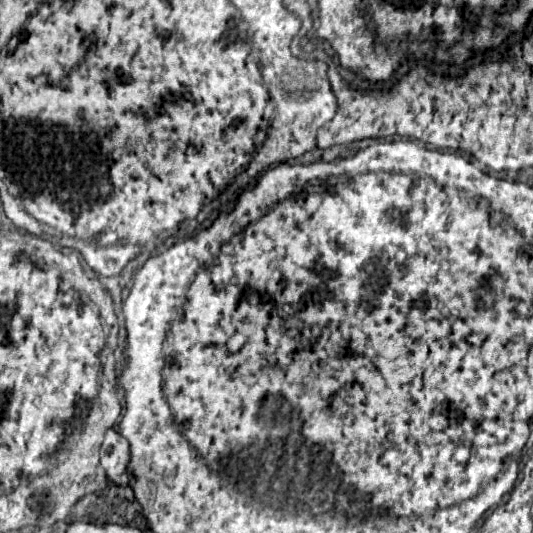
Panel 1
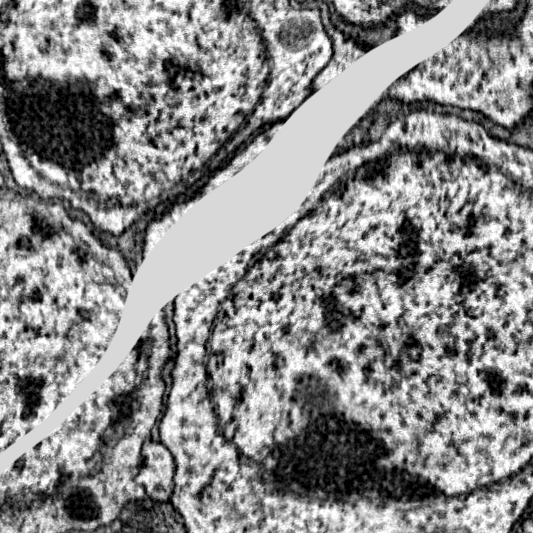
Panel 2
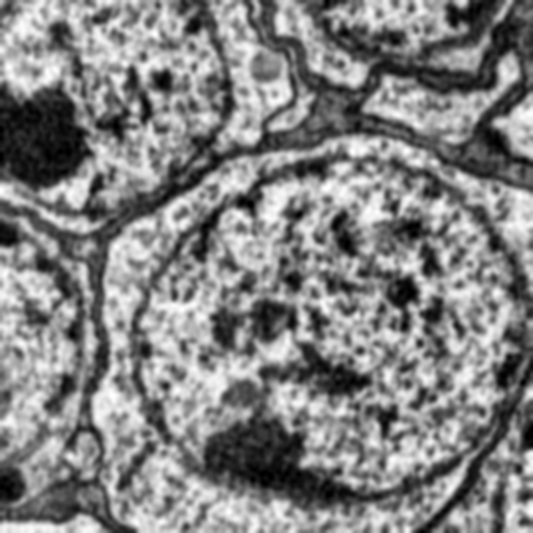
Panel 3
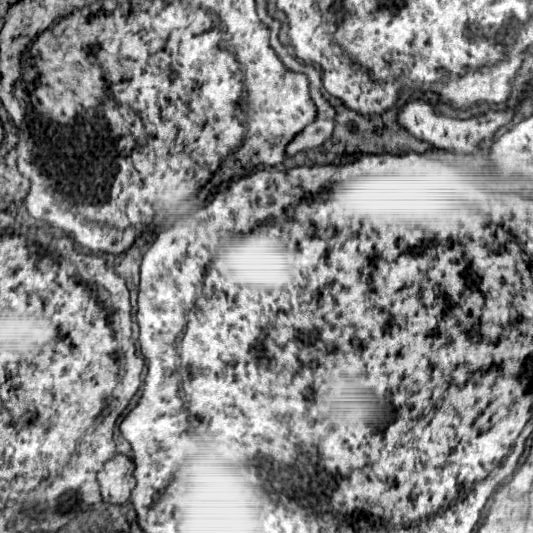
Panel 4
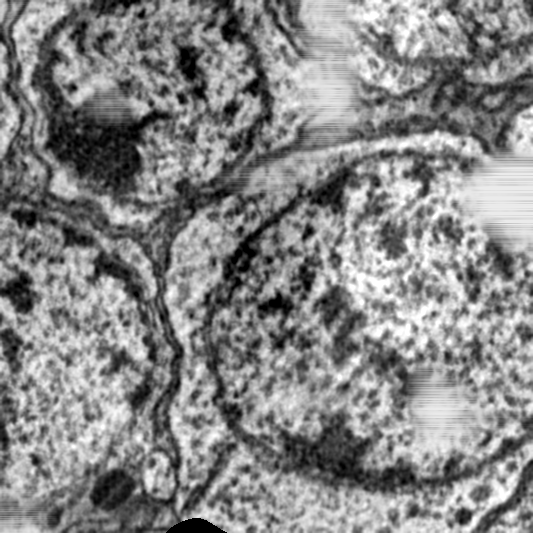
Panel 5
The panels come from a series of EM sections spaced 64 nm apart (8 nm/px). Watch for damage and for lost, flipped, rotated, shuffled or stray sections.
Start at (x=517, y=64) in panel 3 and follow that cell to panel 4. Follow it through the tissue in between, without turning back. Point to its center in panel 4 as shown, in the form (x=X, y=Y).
(x=462, y=136)

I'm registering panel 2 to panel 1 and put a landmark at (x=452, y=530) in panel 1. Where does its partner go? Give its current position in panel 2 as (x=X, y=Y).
(x=510, y=505)

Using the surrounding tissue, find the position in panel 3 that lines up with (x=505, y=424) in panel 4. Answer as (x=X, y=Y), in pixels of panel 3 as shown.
(x=475, y=404)

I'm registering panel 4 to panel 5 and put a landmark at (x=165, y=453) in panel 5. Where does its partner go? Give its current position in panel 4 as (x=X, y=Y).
(x=126, y=463)

